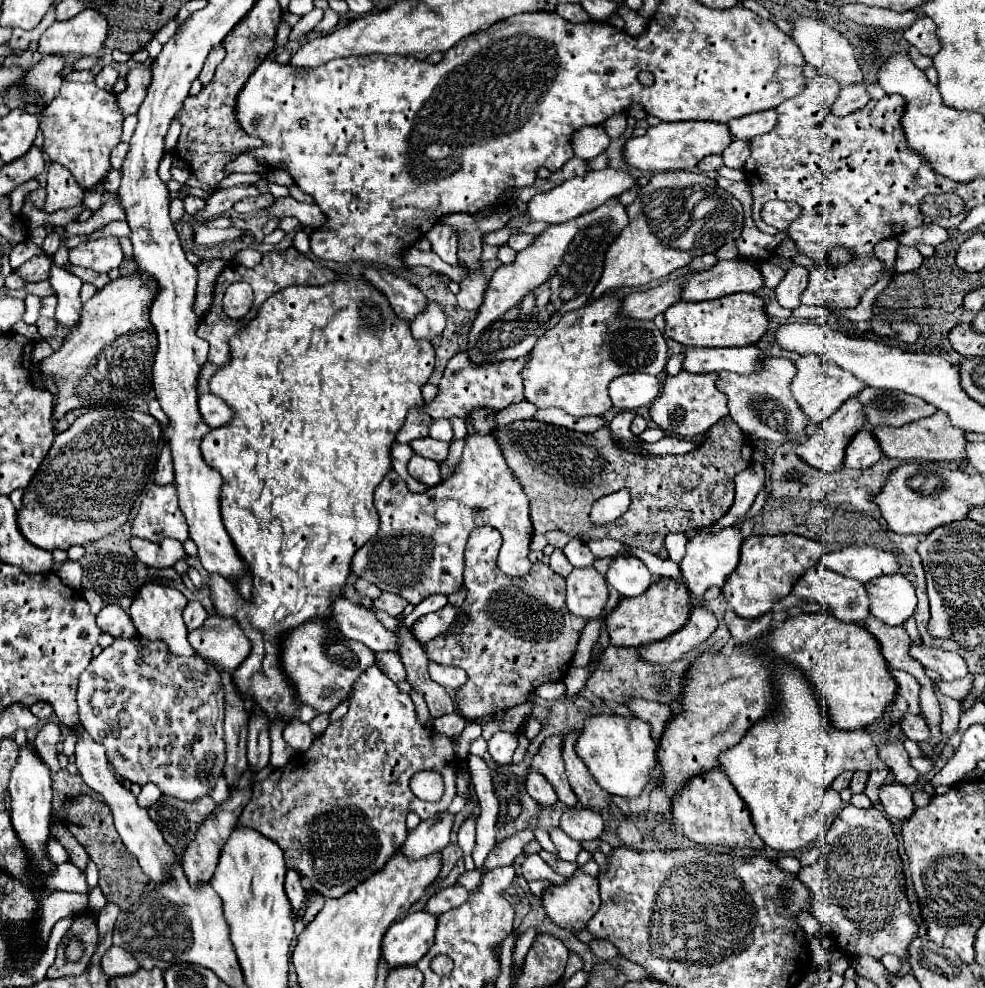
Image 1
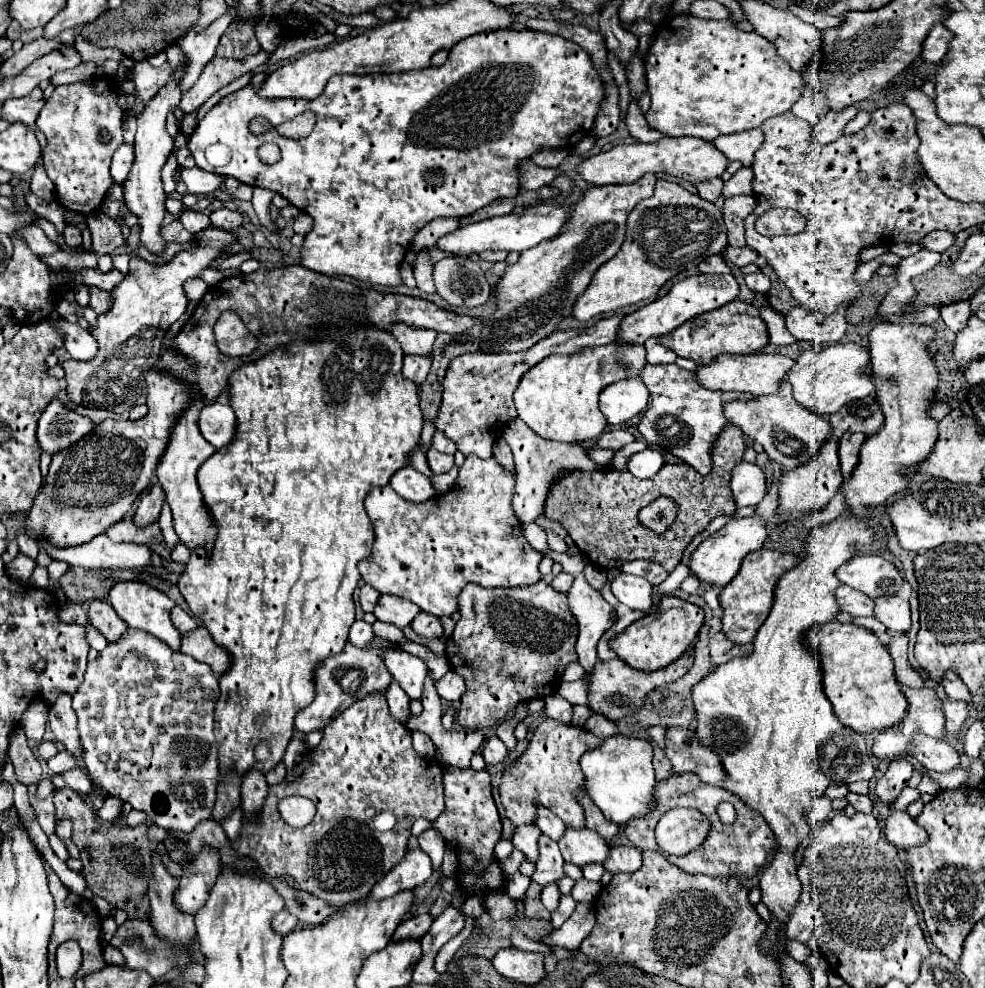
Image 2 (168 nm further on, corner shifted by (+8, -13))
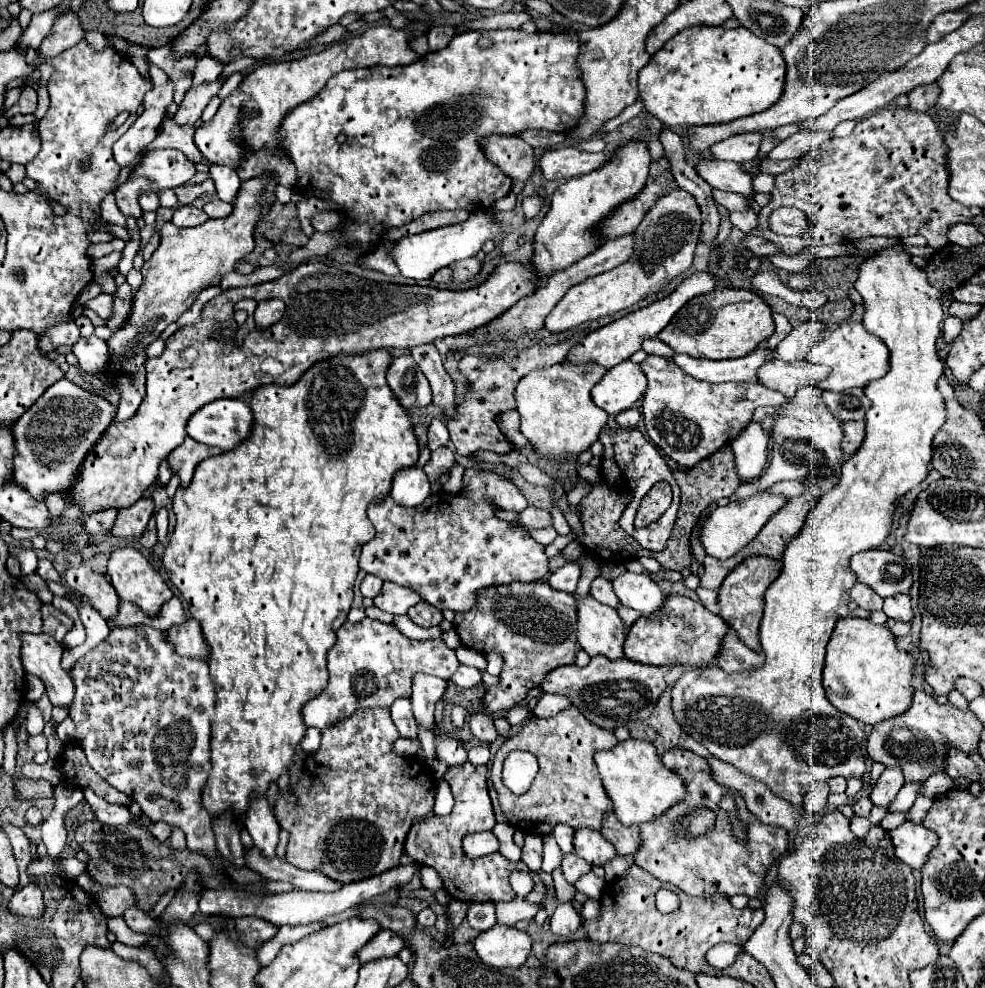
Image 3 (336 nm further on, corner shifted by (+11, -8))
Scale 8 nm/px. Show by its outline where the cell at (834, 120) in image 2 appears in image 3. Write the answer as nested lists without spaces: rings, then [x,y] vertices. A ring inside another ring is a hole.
[[[799,131],[795,135],[791,135],[789,139],[781,141],[767,157],[771,157],[771,159],[799,159],[809,149],[819,147],[821,143],[829,141],[831,137],[833,137],[831,131],[819,131],[815,135],[811,131]]]

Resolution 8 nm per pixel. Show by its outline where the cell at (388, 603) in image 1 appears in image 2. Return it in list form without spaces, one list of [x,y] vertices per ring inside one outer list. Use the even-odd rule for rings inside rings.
[[[382,594],[378,598],[378,606],[374,608],[374,616],[382,622],[392,622],[398,628],[408,626],[416,614],[420,612],[418,606],[414,606],[410,600],[392,596],[392,594]]]

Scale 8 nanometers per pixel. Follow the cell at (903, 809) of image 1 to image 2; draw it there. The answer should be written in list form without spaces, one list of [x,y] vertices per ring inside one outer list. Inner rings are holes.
[[[894,812],[888,816],[884,836],[890,844],[904,852],[914,846],[922,846],[928,840],[926,830],[922,830],[922,826],[918,826],[906,812]]]

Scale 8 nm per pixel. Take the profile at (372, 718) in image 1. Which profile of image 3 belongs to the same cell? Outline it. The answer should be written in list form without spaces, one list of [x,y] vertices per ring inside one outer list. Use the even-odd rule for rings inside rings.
[[[387,707],[357,709],[351,717],[323,729],[321,735],[319,749],[305,757],[303,775],[295,785],[289,785],[297,803],[287,801],[279,793],[273,807],[279,827],[289,833],[287,861],[305,871],[319,871],[339,883],[369,879],[399,865],[413,821],[425,817],[433,809],[435,775],[431,767],[423,767],[417,759],[405,759],[393,751],[399,731],[395,729]]]

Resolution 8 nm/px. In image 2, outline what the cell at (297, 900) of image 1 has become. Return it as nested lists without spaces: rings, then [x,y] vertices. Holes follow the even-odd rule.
[[[280,910],[278,918],[272,918],[272,930],[278,934],[288,934],[294,930],[294,926],[298,924],[298,920],[294,916],[290,916],[288,910]]]

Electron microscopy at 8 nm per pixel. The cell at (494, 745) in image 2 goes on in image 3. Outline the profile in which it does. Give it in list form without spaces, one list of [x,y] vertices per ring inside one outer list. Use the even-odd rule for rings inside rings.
[[[475,713],[475,715],[471,715],[469,727],[471,727],[471,733],[473,733],[479,741],[489,743],[489,745],[499,737],[497,731],[495,731],[495,727],[493,727],[493,719],[491,719],[487,713]]]

